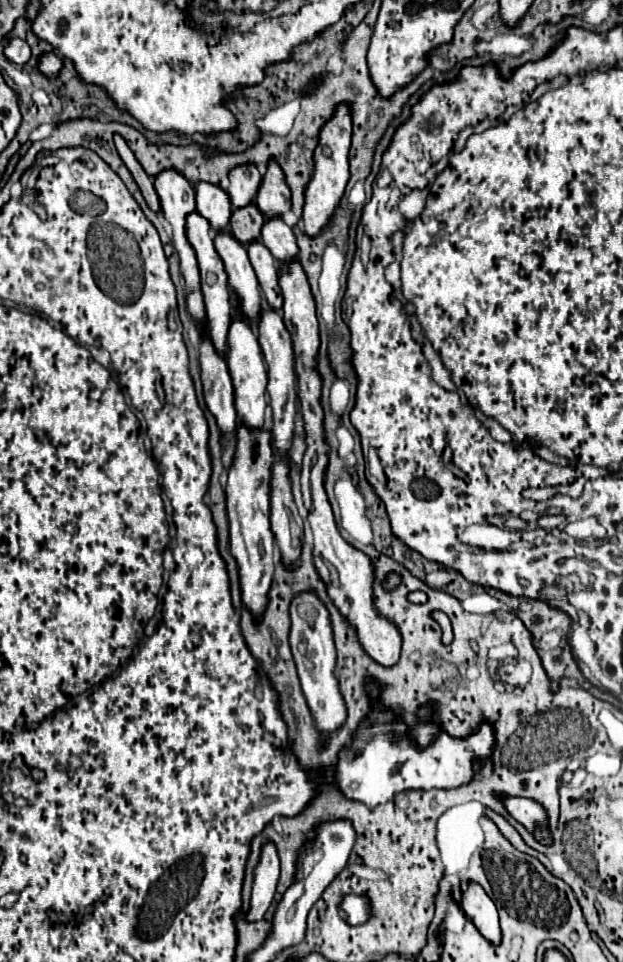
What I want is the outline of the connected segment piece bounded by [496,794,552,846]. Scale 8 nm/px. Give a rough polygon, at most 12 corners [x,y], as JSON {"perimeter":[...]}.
{"perimeter":[[496,794],[540,844],[552,844],[548,812],[532,798]]}

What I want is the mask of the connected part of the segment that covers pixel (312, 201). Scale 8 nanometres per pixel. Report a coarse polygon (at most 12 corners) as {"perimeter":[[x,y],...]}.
{"perimeter":[[350,108],[320,132],[306,188],[304,232],[332,220],[350,172]]}

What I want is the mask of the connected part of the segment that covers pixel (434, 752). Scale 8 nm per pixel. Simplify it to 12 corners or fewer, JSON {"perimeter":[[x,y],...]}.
{"perimeter":[[376,708],[336,782],[368,806],[402,790],[456,788],[488,760],[494,728],[418,750],[408,726]]}

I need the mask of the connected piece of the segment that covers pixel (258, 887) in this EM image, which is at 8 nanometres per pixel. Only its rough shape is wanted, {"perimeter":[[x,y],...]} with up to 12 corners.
{"perimeter":[[274,842],[262,846],[246,922],[262,920],[280,876]]}

